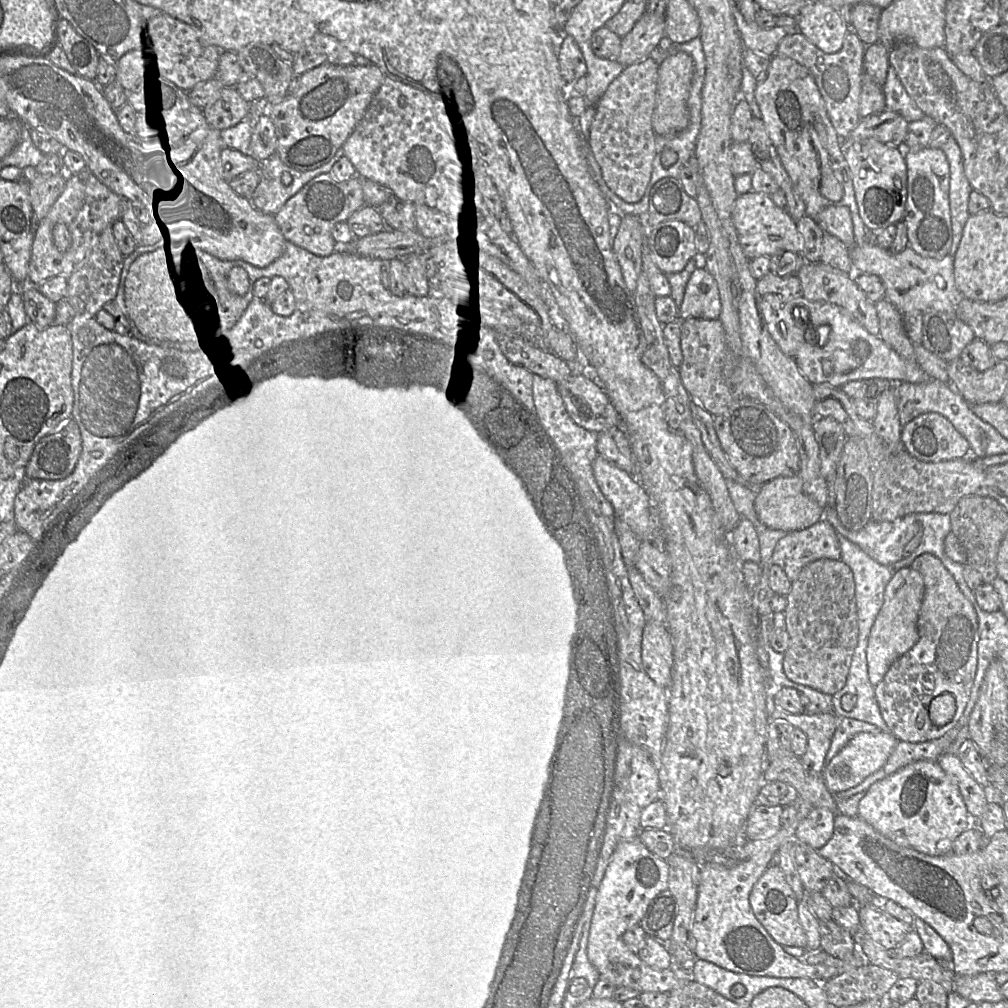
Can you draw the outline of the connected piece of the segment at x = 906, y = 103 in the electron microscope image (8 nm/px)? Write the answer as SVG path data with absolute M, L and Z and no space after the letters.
M889 66L886 80L882 87L885 98L885 109L902 116L908 123L924 117L899 81L894 69Z

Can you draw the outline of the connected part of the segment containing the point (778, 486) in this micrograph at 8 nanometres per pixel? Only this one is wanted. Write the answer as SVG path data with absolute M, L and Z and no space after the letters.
M799 474L793 477L780 476L760 486L757 489L754 507L763 525L788 533L812 526L822 520L825 513L825 509L804 492L803 482Z

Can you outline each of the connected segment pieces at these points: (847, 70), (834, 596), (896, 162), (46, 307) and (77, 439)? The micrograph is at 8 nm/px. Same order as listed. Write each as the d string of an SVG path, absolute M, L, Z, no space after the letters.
M792 30L780 42L776 53L791 58L805 66L814 77L817 87L825 102L829 119L840 138L845 138L859 123L859 99L863 56L866 45L853 30L849 30L842 47L834 53L825 53L813 44L799 30Z
M831 559L816 560L803 567L798 577L793 582L791 582L791 589L788 595L786 596L786 599L787 606L786 609L784 610L784 616L785 616L785 629L789 635L789 647L784 653L784 663L783 663L784 673L789 680L797 684L801 684L813 688L815 690L818 690L822 693L833 696L834 694L839 692L846 684L849 669L852 662L852 657L858 643L859 630L858 630L858 617L855 601L855 583L853 573L851 569L841 560L831 560Z
M872 138L859 142L844 141L841 149L852 173L859 215L866 227L878 233L885 227L901 221L907 199L904 150Z
M28 282L23 287L20 295L23 299L24 310L29 322L34 323L40 328L48 327L53 324L56 306L55 303L45 297L36 287Z
M70 418L54 432L41 438L35 445L26 464L23 475L25 479L62 480L74 470L82 450L81 434L76 422Z

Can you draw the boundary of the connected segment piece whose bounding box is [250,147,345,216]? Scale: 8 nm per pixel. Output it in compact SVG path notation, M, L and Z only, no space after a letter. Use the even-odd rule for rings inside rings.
M341 147L325 165L310 171L298 171L285 165L279 155L275 153L268 160L261 161L261 179L250 200L252 205L266 214L275 216L286 202L307 183L321 174L329 173L333 165L344 156ZM284 173L291 175L292 183L290 185L283 184Z

